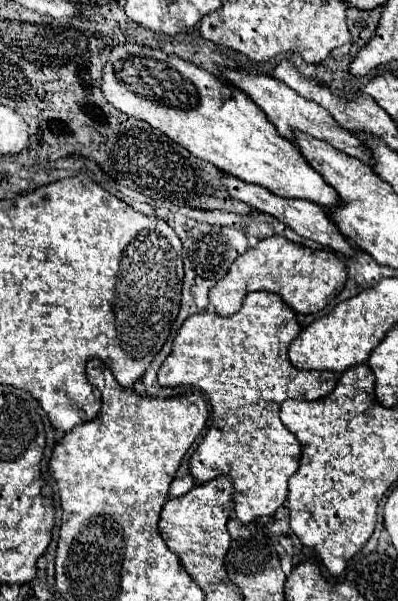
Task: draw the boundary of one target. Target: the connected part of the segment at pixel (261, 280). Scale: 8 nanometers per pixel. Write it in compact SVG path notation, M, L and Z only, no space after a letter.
M270 236L258 242L256 248L244 252L230 272L218 280L210 290L210 304L216 314L232 316L242 308L242 300L252 290L268 290L278 294L296 314L320 312L346 284L346 266L328 250L312 250L286 240L284 236Z

